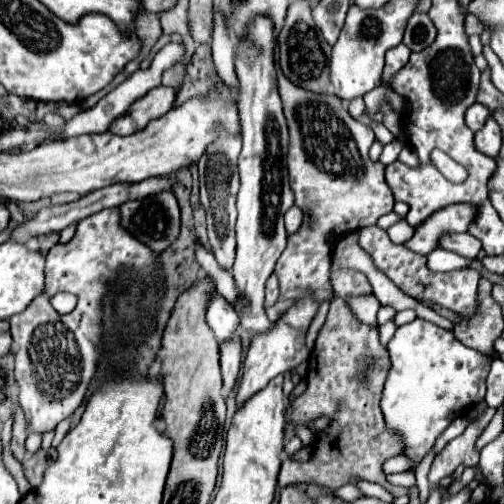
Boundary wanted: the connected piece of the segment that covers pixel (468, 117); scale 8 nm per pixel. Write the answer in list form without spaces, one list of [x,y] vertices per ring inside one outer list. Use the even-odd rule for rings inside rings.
[[[472,104],[468,110],[466,110],[466,114],[464,114],[464,120],[466,120],[466,126],[472,130],[472,132],[478,132],[482,126],[484,126],[484,122],[486,122],[486,118],[490,116],[490,112],[482,106],[482,104]]]

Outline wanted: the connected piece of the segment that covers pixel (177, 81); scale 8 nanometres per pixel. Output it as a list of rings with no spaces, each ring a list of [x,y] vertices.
[[[176,64],[174,68],[168,68],[162,74],[162,84],[170,86],[174,90],[180,90],[182,84],[184,84],[184,78],[186,78],[186,66],[184,64]]]

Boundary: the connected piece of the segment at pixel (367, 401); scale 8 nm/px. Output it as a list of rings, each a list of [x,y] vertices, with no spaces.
[[[334,264],[330,272],[332,288],[338,298],[330,304],[326,322],[318,332],[316,346],[308,360],[308,388],[300,398],[290,404],[286,412],[288,418],[292,418],[296,424],[306,424],[308,420],[318,416],[330,418],[328,428],[315,441],[310,460],[302,464],[306,474],[302,482],[316,482],[328,488],[340,488],[344,484],[368,480],[384,486],[390,494],[398,498],[408,494],[408,490],[402,486],[392,486],[382,470],[382,464],[388,458],[402,454],[402,440],[398,440],[394,432],[388,432],[380,410],[382,388],[390,372],[390,356],[380,344],[378,328],[362,324],[346,308],[348,296],[371,294],[372,286],[367,277],[356,270],[342,270]]]

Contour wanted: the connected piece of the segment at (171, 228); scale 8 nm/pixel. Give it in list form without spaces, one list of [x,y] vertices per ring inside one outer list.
[[[172,190],[122,204],[122,226],[142,244],[162,254],[180,236],[180,208]]]

